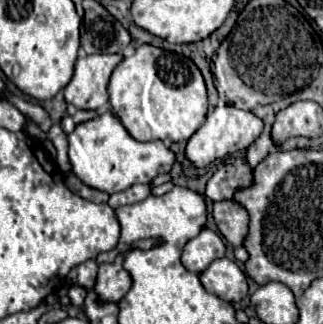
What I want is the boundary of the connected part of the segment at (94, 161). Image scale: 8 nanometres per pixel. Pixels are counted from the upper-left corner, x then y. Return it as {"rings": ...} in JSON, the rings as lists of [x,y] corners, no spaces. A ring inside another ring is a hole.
{"rings":[[[111,109],[91,121],[79,123],[75,131],[67,137],[67,141],[73,173],[85,185],[105,191],[109,195],[125,191],[135,183],[151,183],[153,177],[157,177],[159,173],[169,173],[175,163],[175,153],[165,147],[163,141],[135,141],[123,127],[119,117],[111,113]]]}

